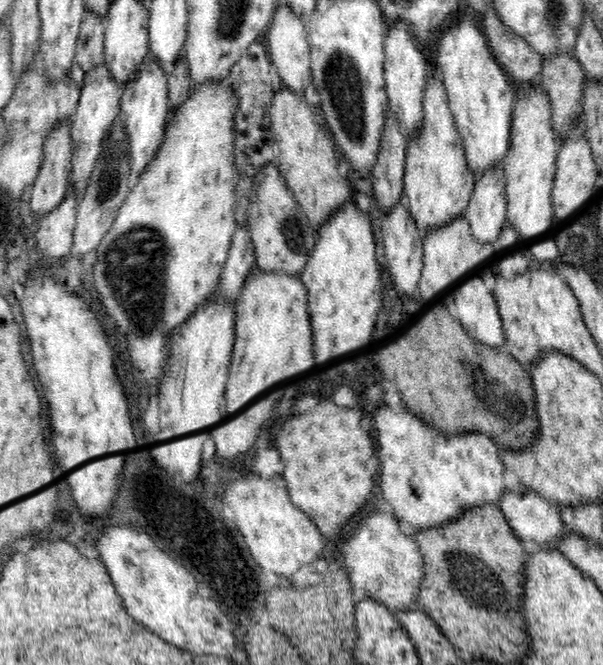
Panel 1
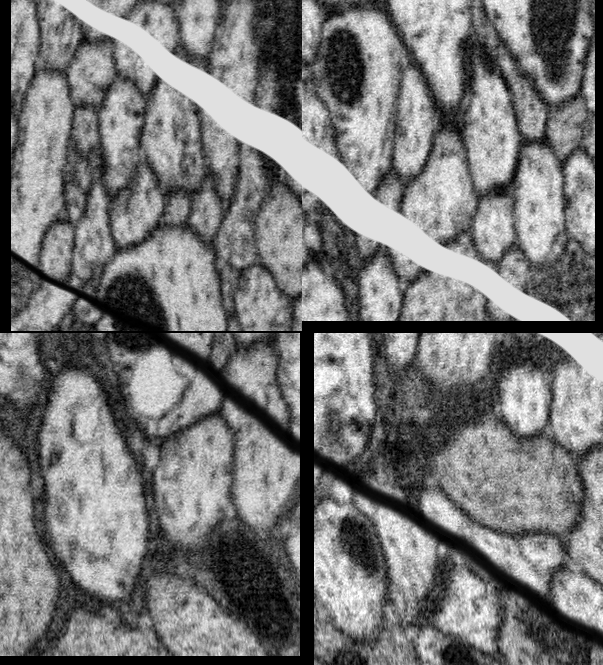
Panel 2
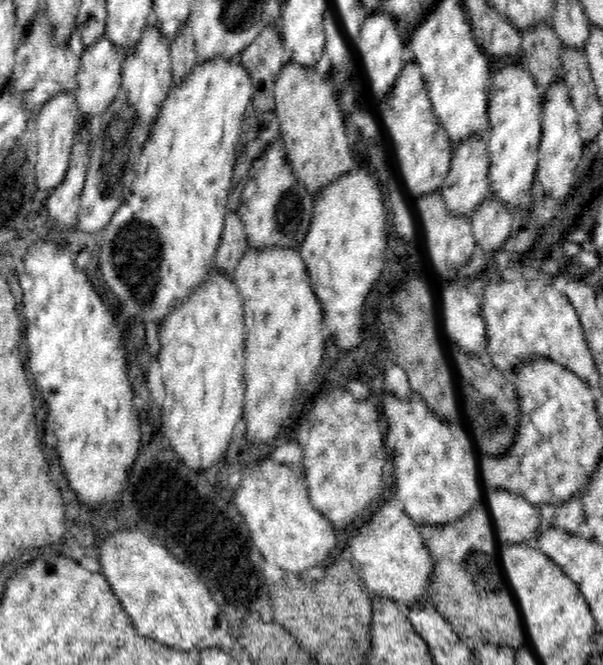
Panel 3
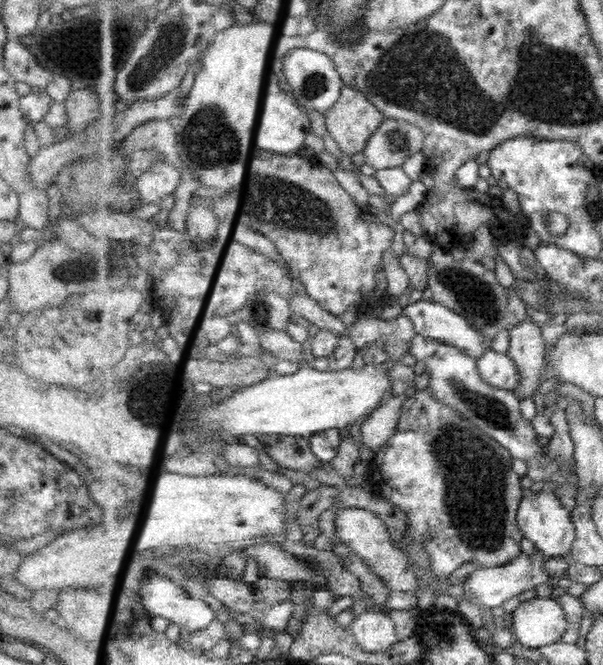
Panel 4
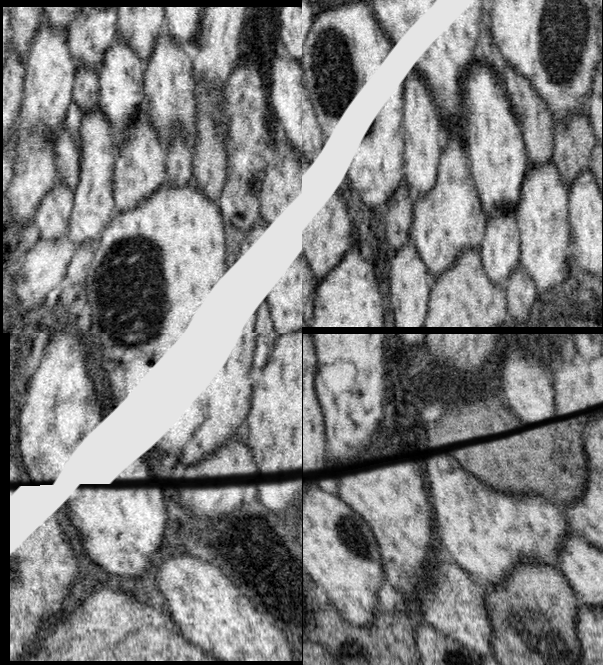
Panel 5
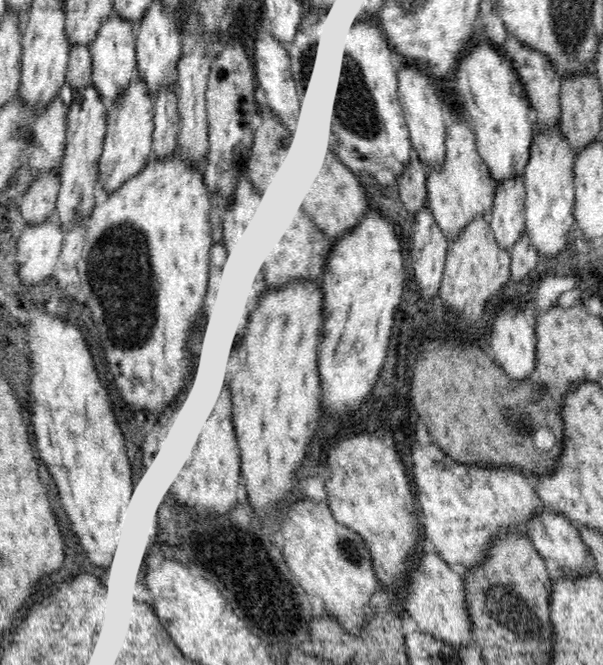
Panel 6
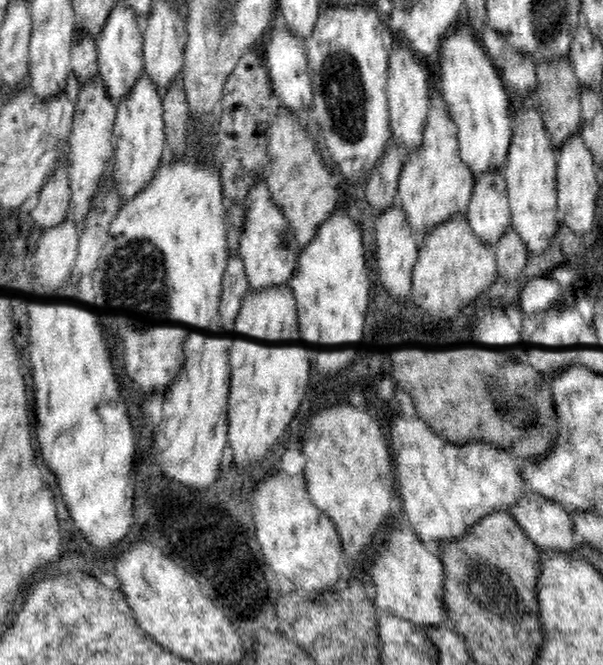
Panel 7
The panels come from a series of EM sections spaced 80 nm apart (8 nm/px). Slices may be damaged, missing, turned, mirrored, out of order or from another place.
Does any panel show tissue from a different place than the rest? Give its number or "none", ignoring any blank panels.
4

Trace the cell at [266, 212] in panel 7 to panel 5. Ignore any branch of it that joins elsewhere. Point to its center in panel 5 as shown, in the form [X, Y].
[294, 299]

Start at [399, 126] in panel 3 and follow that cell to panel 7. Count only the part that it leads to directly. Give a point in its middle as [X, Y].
[436, 184]

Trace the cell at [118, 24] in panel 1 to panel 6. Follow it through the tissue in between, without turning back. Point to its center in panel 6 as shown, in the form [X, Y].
[114, 49]

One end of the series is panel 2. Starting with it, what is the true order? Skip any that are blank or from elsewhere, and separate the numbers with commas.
2, 5, 6, 7, 1, 3

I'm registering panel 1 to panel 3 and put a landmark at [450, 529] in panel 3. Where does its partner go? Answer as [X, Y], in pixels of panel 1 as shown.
[429, 523]

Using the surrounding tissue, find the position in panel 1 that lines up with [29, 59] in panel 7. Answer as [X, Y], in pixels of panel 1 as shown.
[36, 64]

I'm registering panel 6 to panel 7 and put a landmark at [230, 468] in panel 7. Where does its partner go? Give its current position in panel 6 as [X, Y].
[243, 483]

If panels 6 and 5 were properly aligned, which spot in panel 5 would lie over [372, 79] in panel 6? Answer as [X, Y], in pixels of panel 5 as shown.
[358, 51]

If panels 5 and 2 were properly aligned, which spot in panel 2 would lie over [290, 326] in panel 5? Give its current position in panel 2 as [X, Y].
[259, 326]

